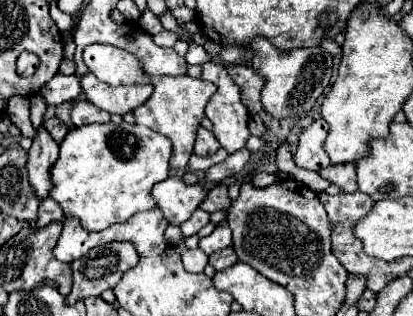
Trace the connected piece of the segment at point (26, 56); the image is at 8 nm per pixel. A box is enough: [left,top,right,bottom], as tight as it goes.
[17,52,35,76]

